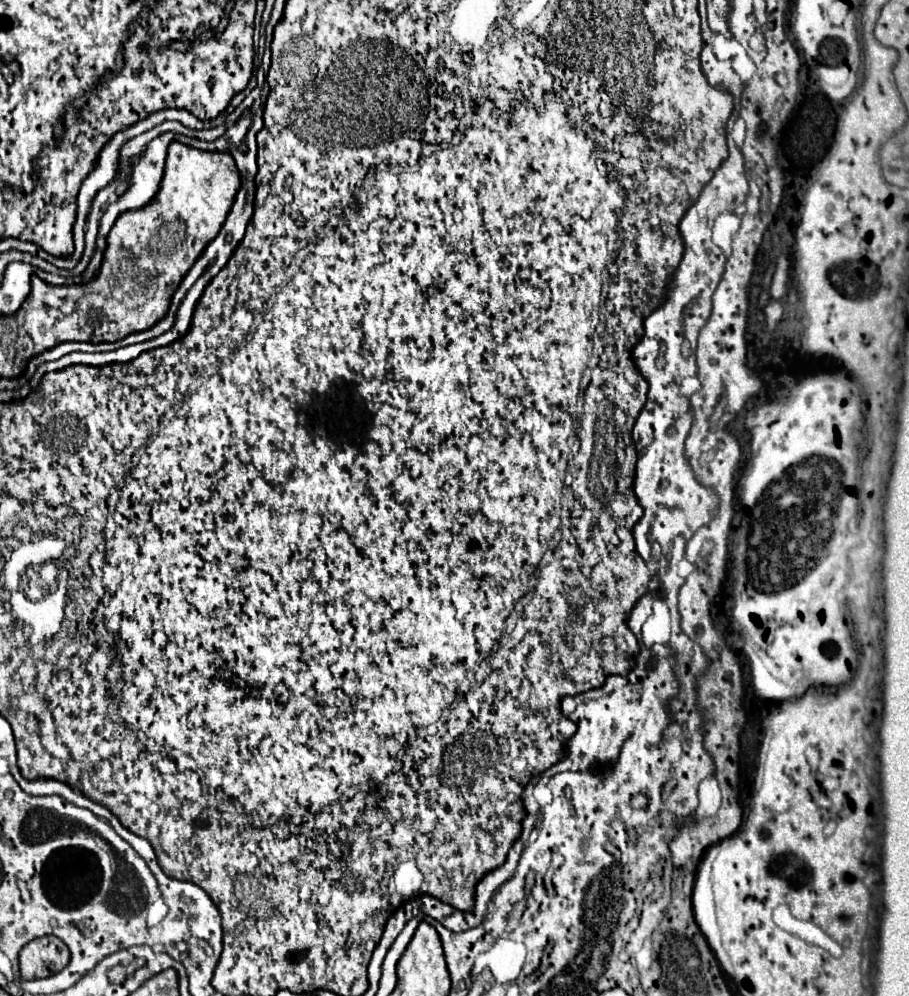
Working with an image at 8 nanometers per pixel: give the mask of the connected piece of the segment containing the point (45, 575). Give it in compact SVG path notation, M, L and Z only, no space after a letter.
M48 561L44 564L41 564L38 568L38 572L39 576L41 576L41 581L45 582L45 584L48 586L48 589L57 583L59 568L54 561Z

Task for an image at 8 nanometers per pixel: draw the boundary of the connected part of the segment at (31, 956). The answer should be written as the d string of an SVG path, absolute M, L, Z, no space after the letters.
M44 936L28 942L20 950L20 976L22 980L48 978L64 970L70 962L68 946L56 936Z

